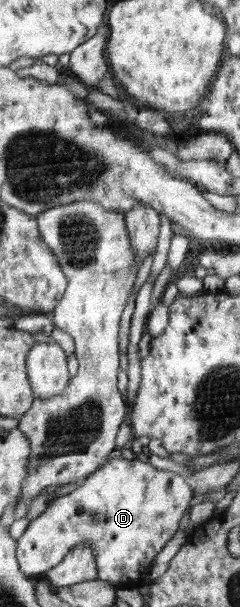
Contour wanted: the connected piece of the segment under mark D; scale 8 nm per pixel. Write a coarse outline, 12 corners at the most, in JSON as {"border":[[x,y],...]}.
{"border":[[113,458],[49,502],[17,541],[43,577],[74,547],[100,580],[137,585],[193,488]]}

